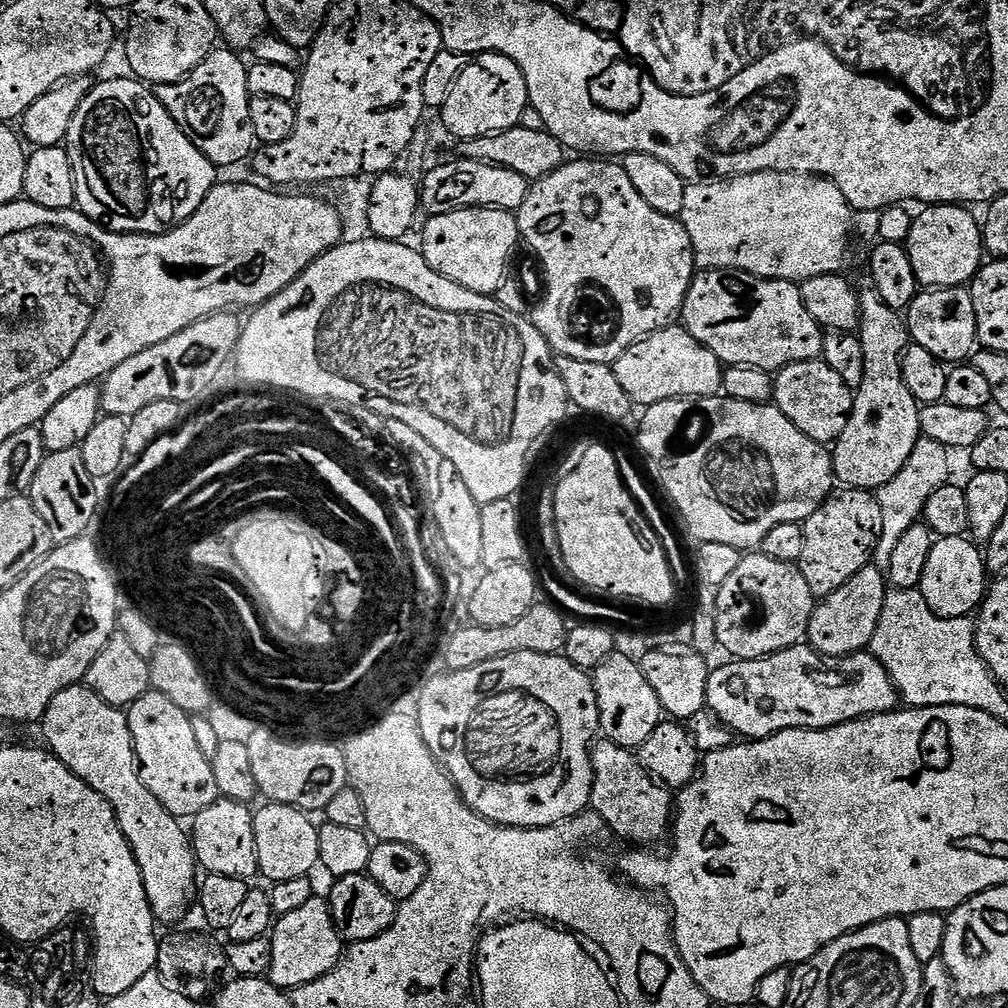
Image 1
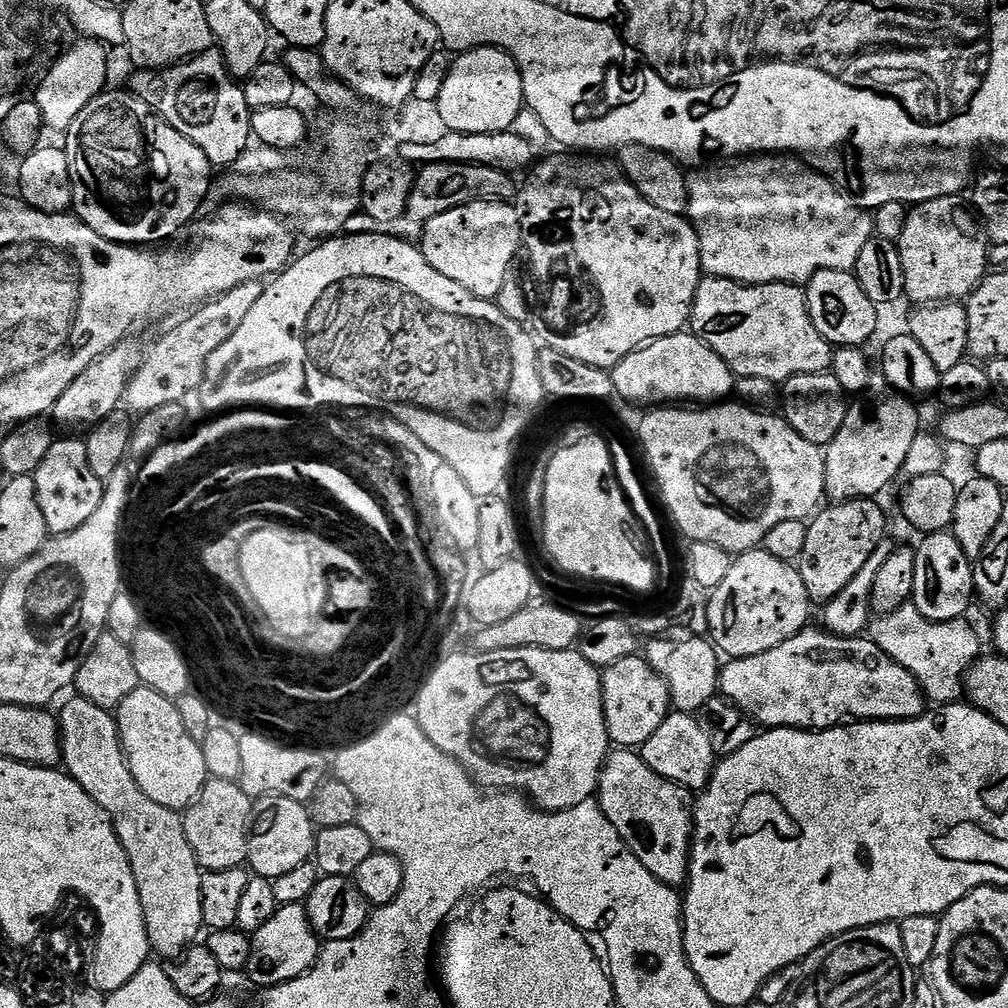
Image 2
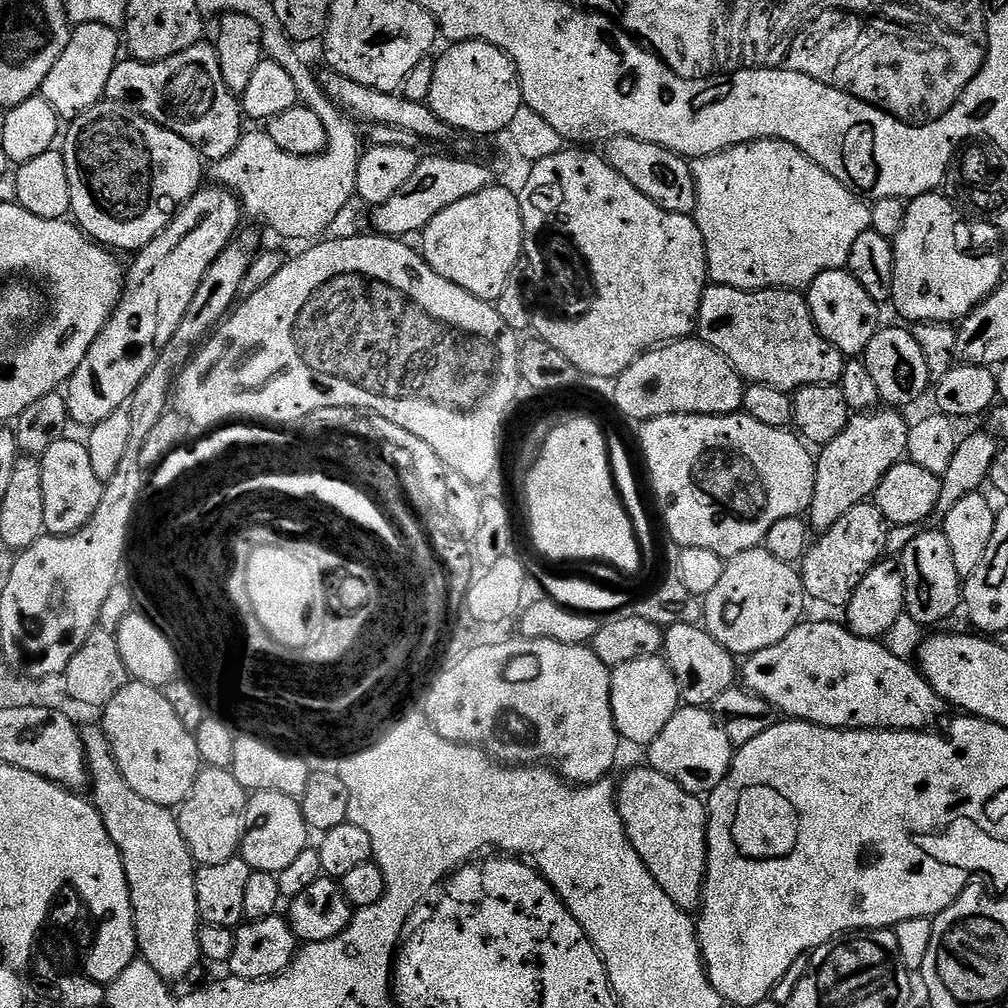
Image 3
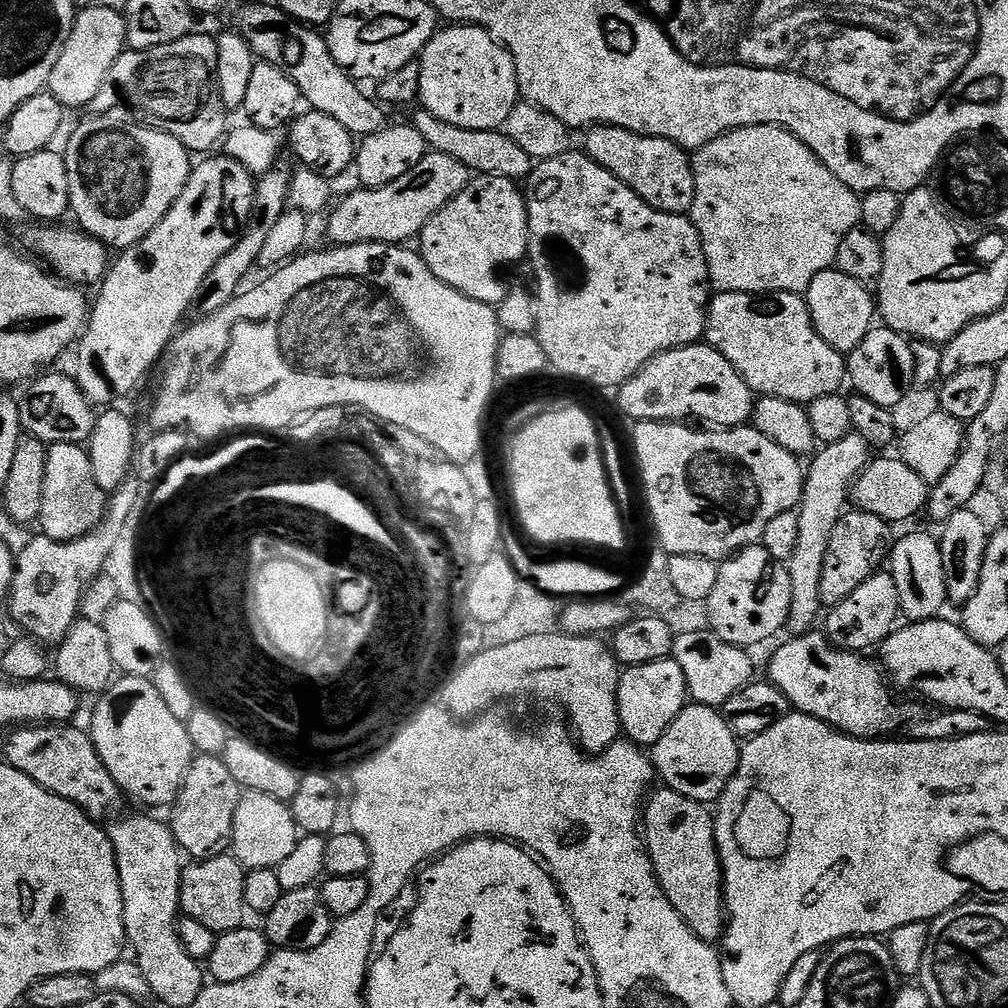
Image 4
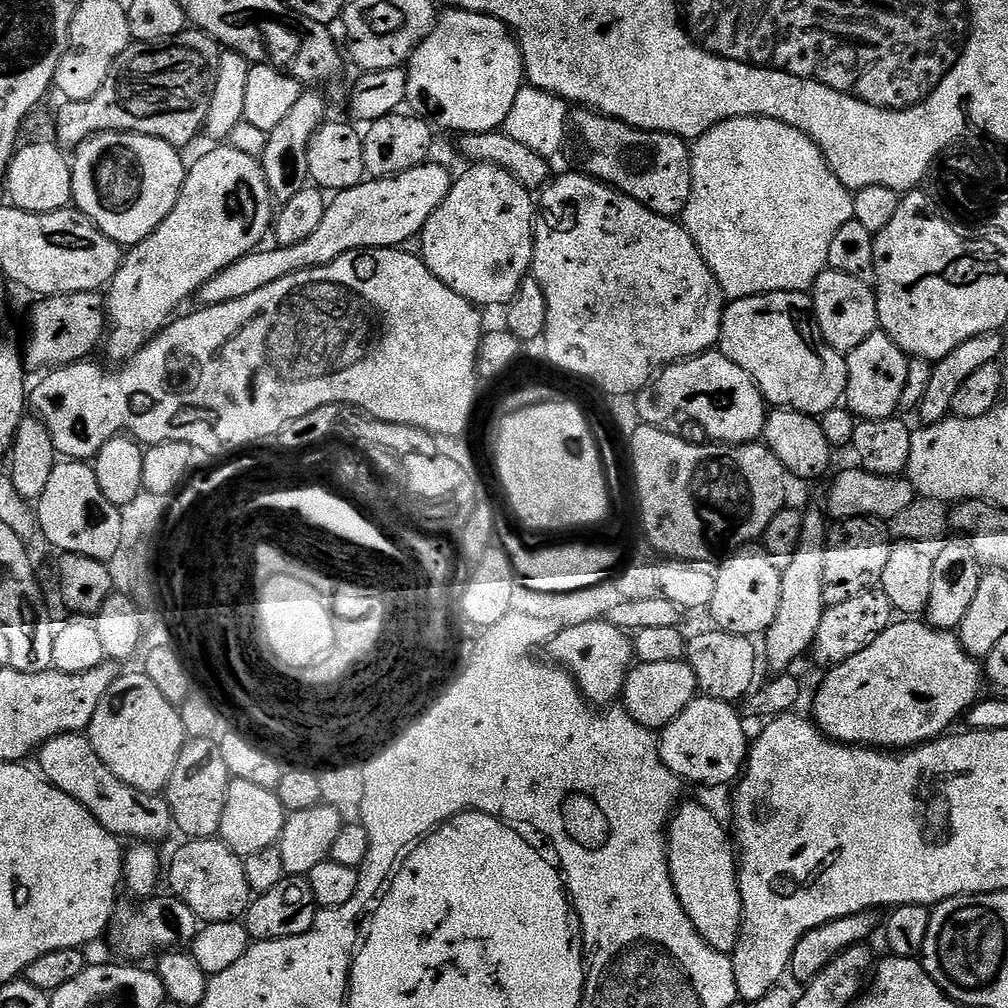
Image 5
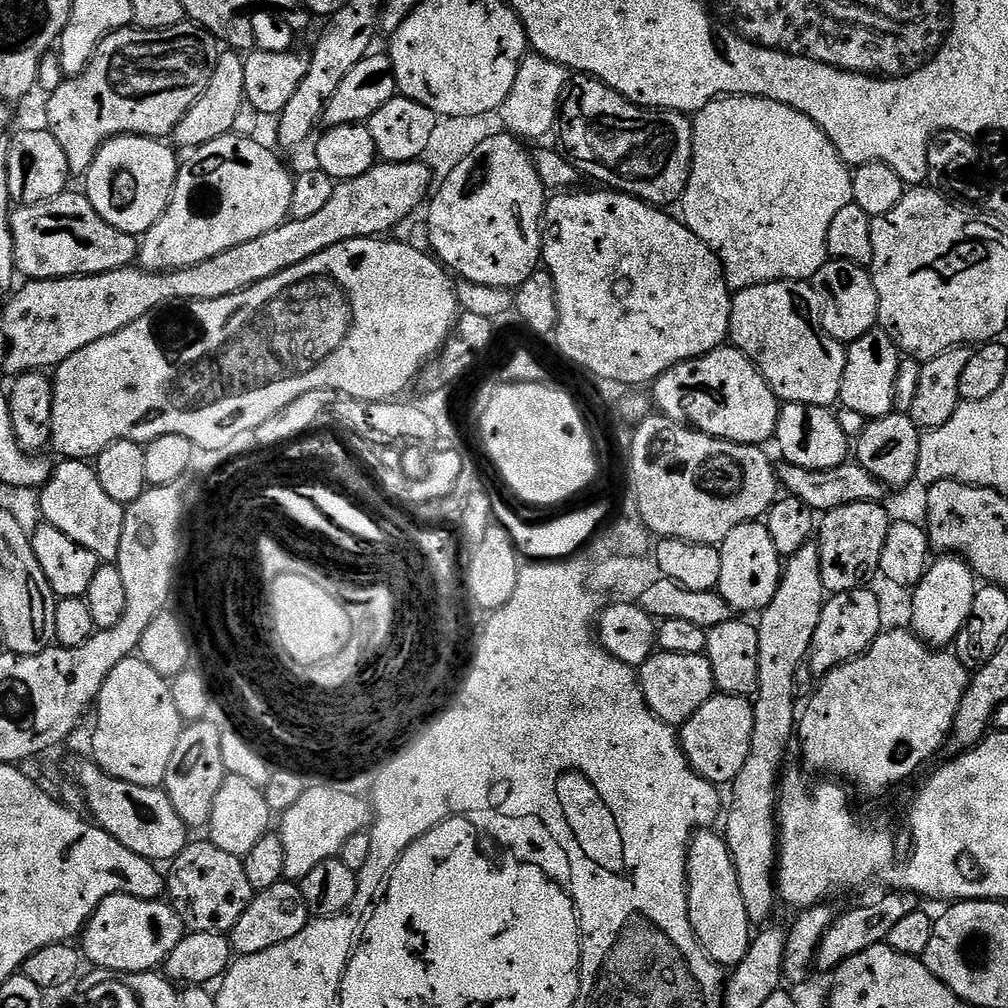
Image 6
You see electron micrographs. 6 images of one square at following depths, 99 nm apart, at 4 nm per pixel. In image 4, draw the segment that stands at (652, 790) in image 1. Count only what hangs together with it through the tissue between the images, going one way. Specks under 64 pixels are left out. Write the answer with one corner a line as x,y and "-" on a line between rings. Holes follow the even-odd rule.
670,787
658,788
647,797
642,808
642,835
656,877
670,906
678,910
694,934
709,942
719,941
726,927
726,909
724,871
720,868
713,813
709,805
686,798

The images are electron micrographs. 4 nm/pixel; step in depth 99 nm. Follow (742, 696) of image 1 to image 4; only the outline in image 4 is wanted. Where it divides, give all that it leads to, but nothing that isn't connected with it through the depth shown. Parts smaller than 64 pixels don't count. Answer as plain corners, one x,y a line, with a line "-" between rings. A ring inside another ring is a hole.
809,630
788,638
792,640
786,641
768,664
767,679
786,694
795,711
805,712
849,736
861,738
896,734
899,728
905,728
909,737
918,740
949,740
955,736
989,731
989,717
974,710
941,710
916,698
899,700
889,677
877,661
875,664
860,652
837,648
823,631
816,631

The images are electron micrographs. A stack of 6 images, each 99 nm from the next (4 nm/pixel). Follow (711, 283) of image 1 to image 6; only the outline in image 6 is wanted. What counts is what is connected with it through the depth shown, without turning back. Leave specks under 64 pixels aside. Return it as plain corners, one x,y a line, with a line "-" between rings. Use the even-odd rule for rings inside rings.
779,280
739,289
732,298
732,313
728,327
731,347
742,355
766,378
770,390
784,404
805,404
831,409
840,399
842,374
848,357
845,345
825,333
820,327
816,292
811,283
802,280

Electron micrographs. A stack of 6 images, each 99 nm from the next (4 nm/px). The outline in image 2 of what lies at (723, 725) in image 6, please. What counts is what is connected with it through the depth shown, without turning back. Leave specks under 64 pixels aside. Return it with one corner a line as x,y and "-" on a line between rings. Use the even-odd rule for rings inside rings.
673,711
646,738
646,742
641,744
639,749
640,757
654,770
654,774
662,774
670,782
680,784
689,790
702,790
710,782
712,771
716,769
718,757
706,730
702,730
699,719
695,715

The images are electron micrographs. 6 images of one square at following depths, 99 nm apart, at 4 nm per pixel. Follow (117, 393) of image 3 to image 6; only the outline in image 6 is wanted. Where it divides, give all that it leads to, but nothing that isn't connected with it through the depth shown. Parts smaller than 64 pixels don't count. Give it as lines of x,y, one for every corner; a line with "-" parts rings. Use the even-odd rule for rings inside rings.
219,136
195,149
189,155
192,157
179,165
167,210
158,222
154,222
152,229
144,233
138,244
138,264
145,273
165,274
192,268
234,246
262,238
262,234
274,230
289,219
293,173
288,173
283,162
258,141
251,136

